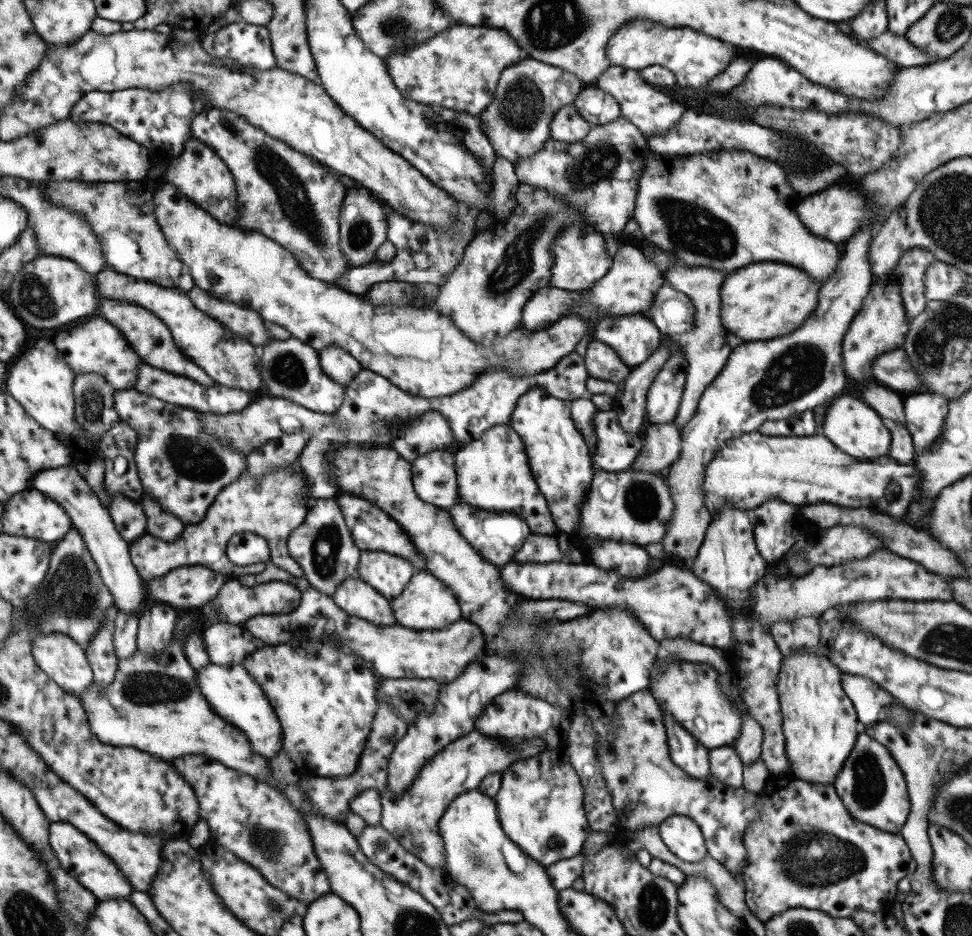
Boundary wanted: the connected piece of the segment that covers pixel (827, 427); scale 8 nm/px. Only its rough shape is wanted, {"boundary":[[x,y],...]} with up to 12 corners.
{"boundary":[[831,400],[818,432],[863,460],[888,454],[886,421],[863,401]]}

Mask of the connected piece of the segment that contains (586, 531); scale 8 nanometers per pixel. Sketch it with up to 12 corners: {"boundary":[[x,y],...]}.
{"boundary":[[595,470],[585,539],[661,542],[673,513],[662,474]]}

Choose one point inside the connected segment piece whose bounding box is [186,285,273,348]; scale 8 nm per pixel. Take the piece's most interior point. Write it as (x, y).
(245, 322)

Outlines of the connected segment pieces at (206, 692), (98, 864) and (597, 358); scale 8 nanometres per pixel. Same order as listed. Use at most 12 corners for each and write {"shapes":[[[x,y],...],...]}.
{"shapes":[[[240,664],[203,665],[196,682],[210,709],[272,757],[278,718]],[[66,822],[48,823],[60,867],[96,900],[127,900],[115,863]],[[595,339],[582,358],[588,377],[620,386],[630,372]]]}

